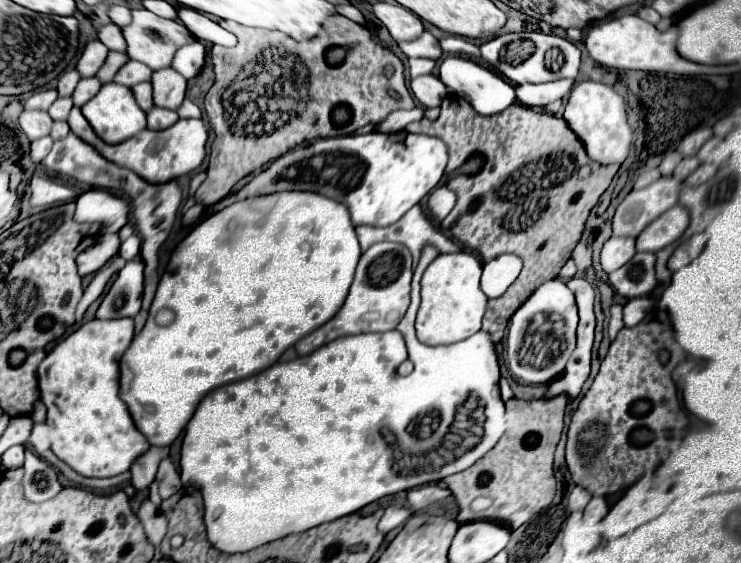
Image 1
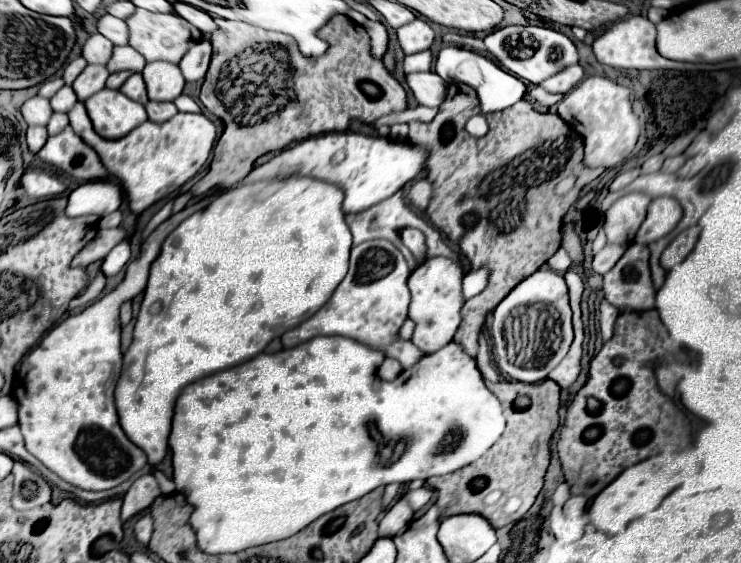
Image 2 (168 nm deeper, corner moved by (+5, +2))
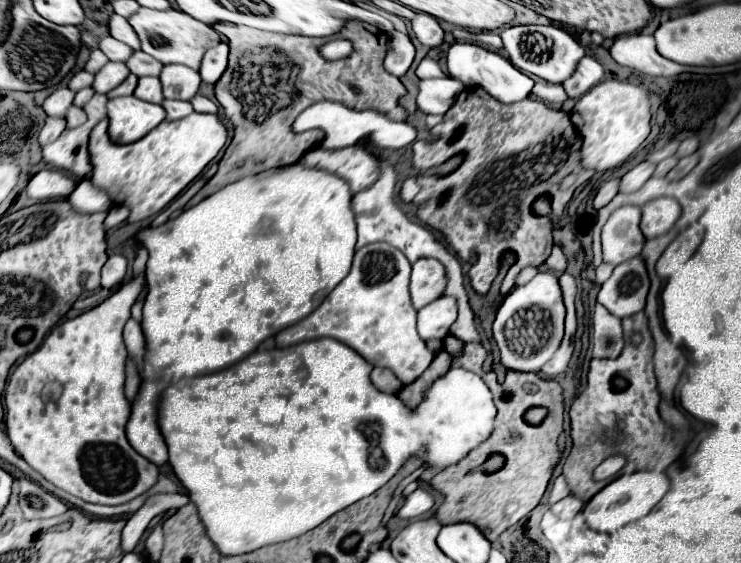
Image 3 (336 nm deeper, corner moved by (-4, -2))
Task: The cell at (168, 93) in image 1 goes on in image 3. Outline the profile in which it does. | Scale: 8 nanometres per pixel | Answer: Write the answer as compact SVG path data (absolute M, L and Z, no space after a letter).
M163 66L159 80L163 84L163 96L175 98L175 100L191 100L201 84L199 72L187 68L187 66Z

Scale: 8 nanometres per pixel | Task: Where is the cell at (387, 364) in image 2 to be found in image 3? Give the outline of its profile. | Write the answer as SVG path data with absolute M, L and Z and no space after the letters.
M373 368L371 370L371 382L377 390L381 392L391 392L391 394L397 394L403 386L399 384L399 380L385 368Z

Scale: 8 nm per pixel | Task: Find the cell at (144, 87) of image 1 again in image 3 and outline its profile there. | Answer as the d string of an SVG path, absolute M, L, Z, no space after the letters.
M139 78L139 84L135 88L135 96L145 100L145 102L153 102L153 104L161 104L163 102L163 94L161 94L161 82L159 78Z

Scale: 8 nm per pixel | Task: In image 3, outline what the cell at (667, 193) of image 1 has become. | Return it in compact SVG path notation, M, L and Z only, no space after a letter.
M621 206L609 216L601 230L603 262L617 266L641 254L645 236L639 230L639 220L641 220L639 206Z

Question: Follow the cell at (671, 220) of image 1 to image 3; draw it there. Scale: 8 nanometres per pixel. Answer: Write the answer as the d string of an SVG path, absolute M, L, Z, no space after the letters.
M655 198L641 206L641 232L645 238L655 238L677 222L681 216L681 206L675 198Z

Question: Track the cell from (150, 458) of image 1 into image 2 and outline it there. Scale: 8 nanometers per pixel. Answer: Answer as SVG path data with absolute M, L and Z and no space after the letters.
M144 474L134 480L130 490L124 494L124 504L122 504L122 520L132 518L134 514L142 512L148 508L162 492L158 490L158 484L152 474Z

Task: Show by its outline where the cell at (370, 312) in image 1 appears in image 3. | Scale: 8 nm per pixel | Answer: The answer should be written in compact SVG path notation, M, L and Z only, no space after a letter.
M375 242L359 248L353 258L351 272L331 290L331 294L309 316L293 326L275 334L275 344L285 348L313 338L335 338L357 354L361 354L371 366L389 368L401 384L411 384L433 362L433 352L419 338L415 330L417 310L409 296L409 260L397 248Z

